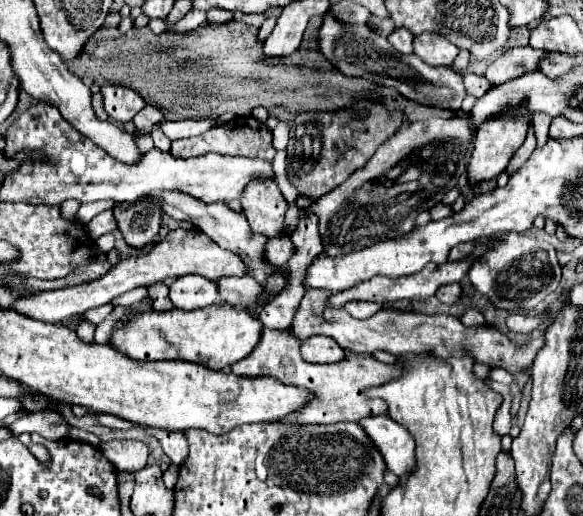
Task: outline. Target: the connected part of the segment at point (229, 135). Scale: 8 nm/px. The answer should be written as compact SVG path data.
M234 118L228 124L214 126L208 132L196 136L196 138L182 138L172 142L170 150L176 158L192 158L192 156L202 156L208 152L218 152L218 154L228 154L228 156L250 156L250 158L262 158L272 162L276 150L272 148L272 132L268 130L266 124L258 122L256 118Z

